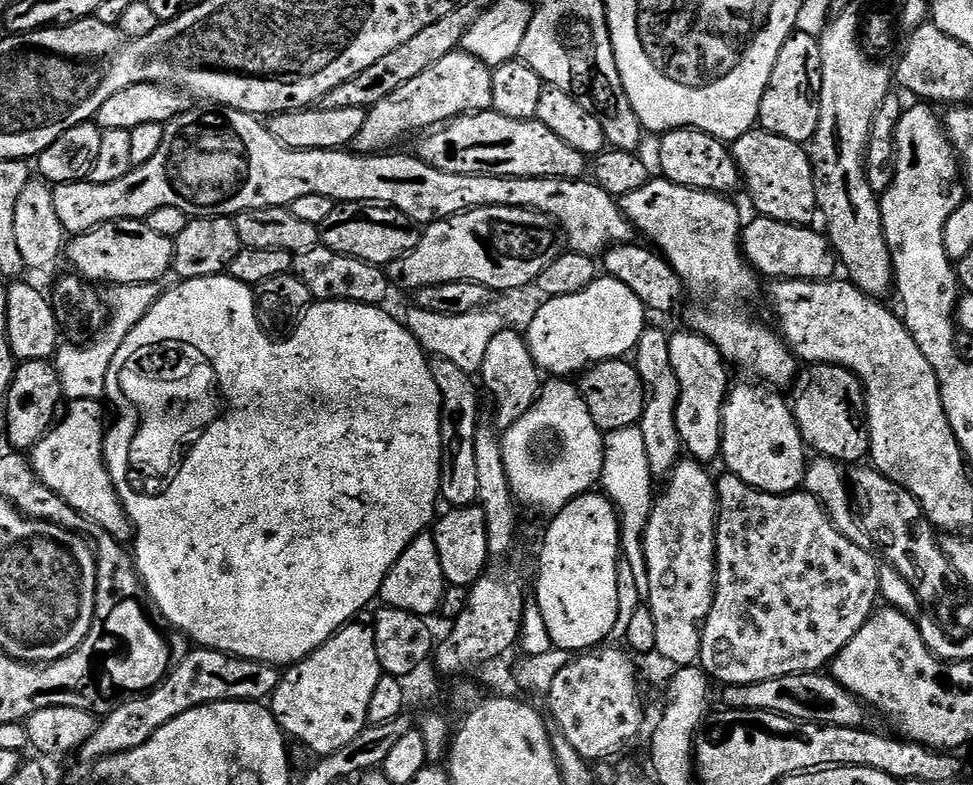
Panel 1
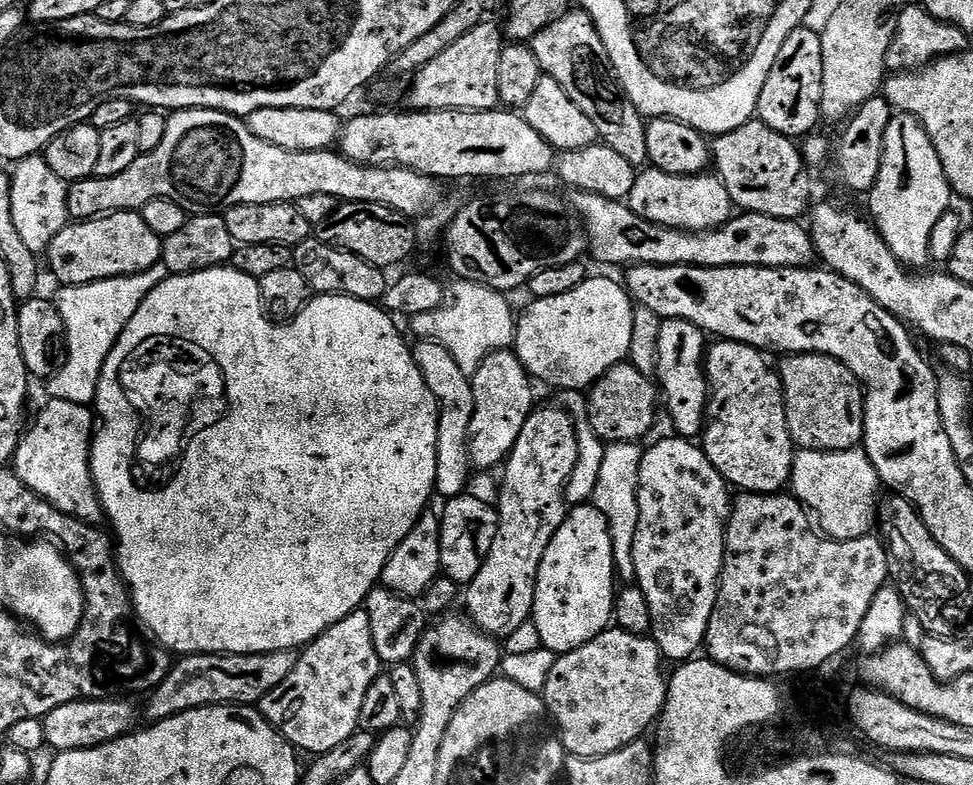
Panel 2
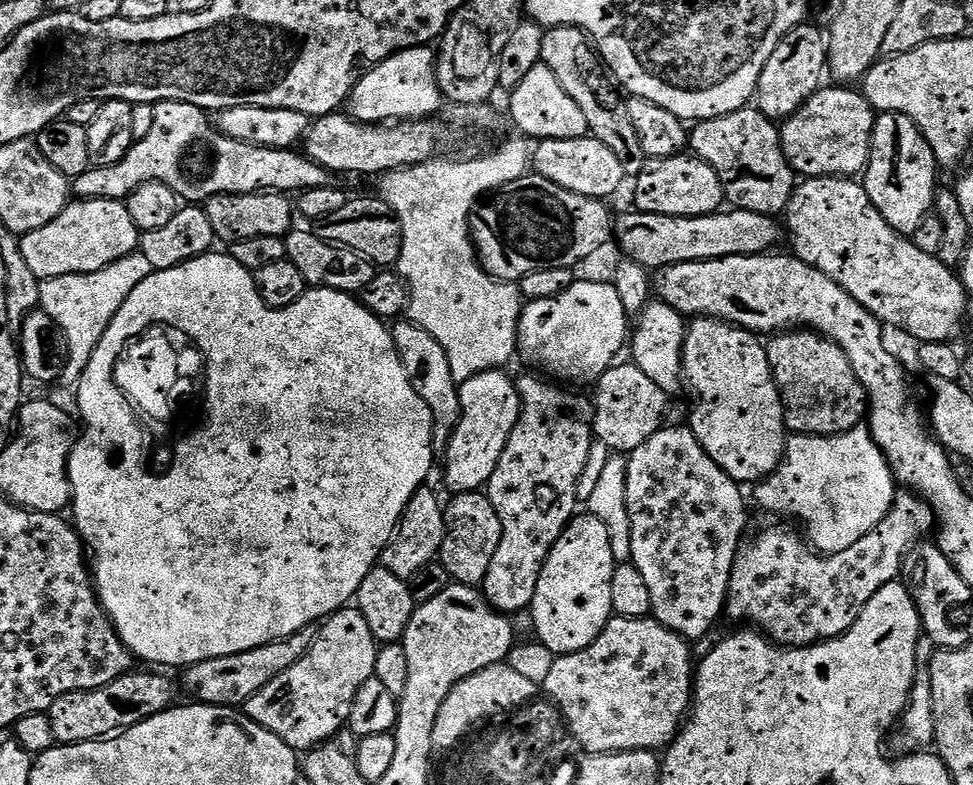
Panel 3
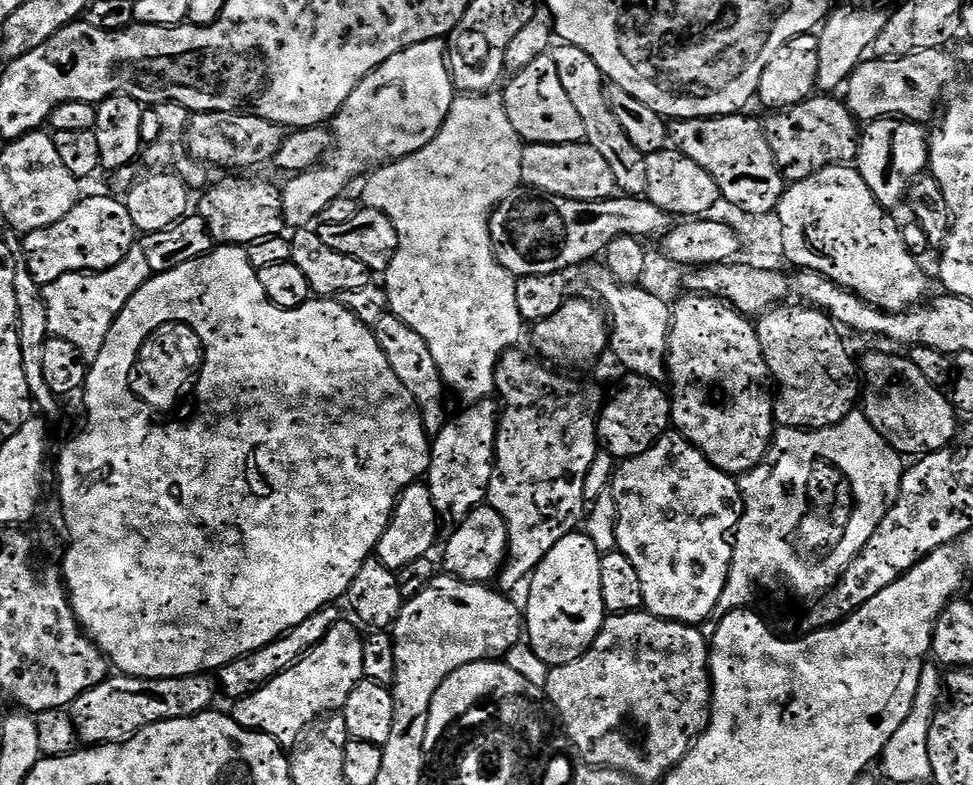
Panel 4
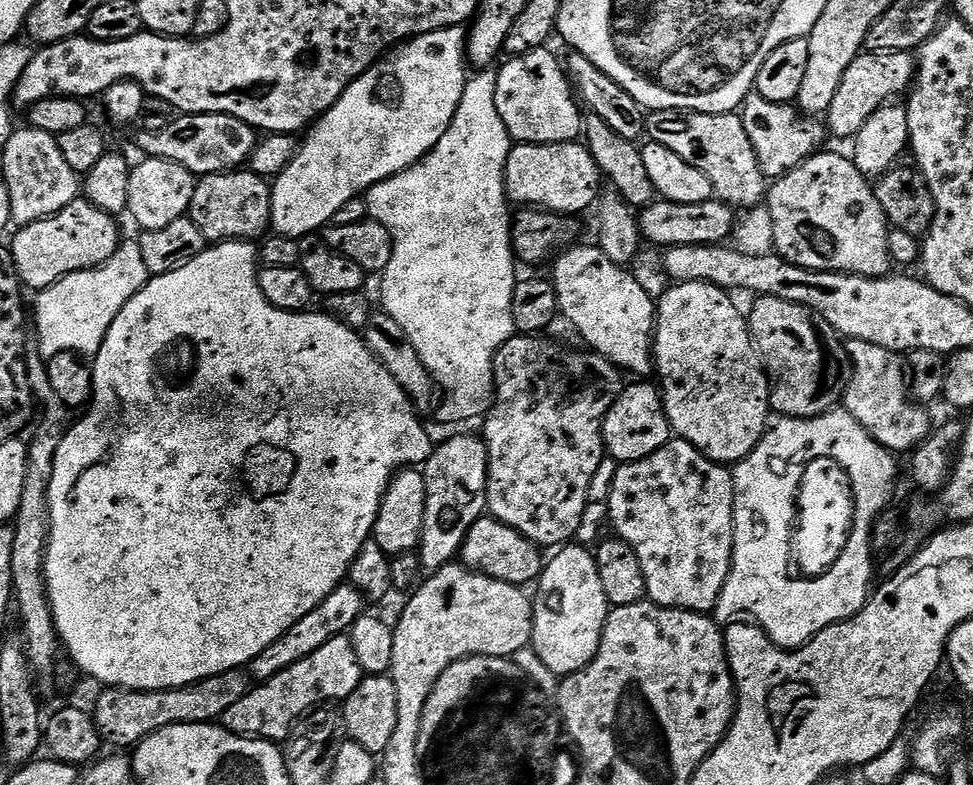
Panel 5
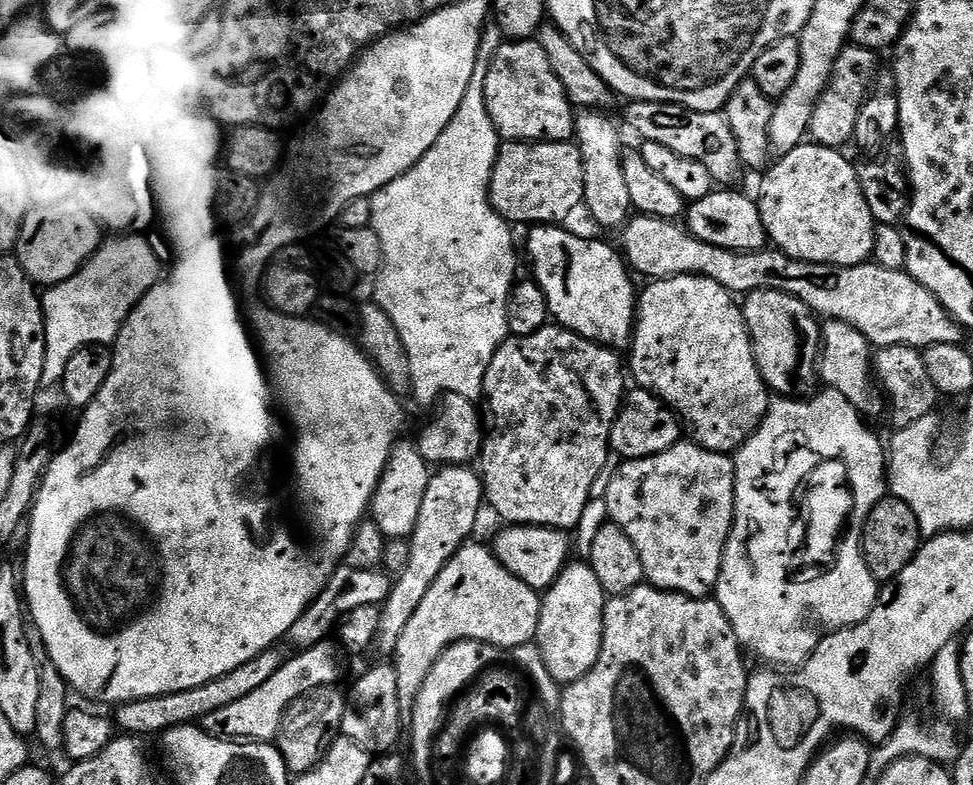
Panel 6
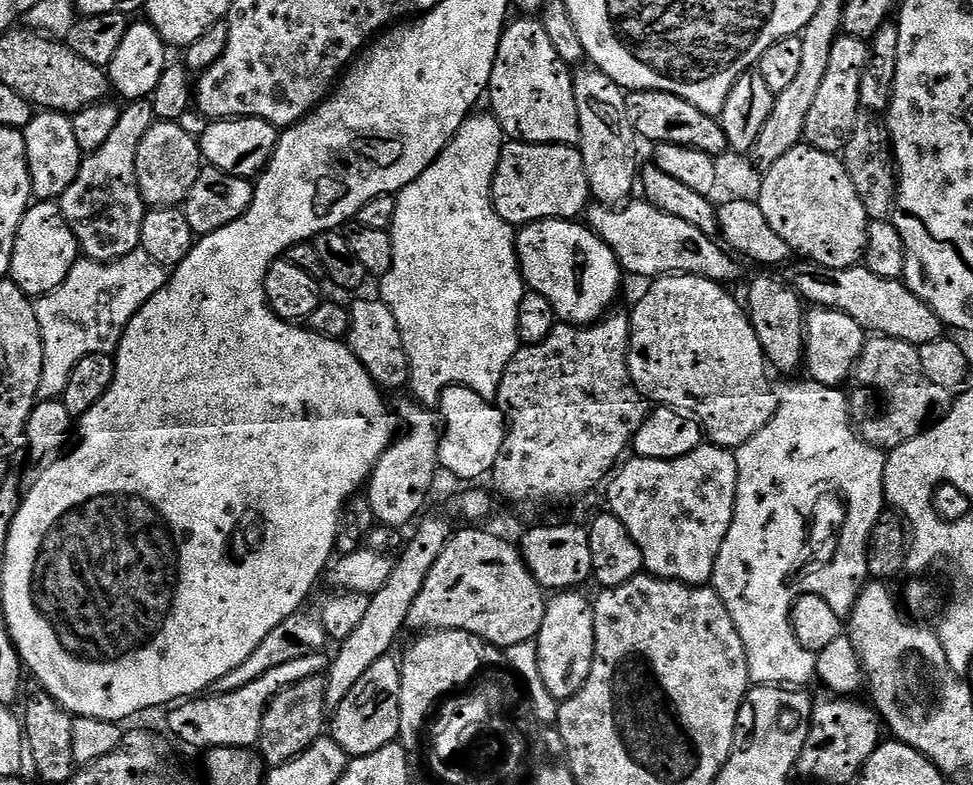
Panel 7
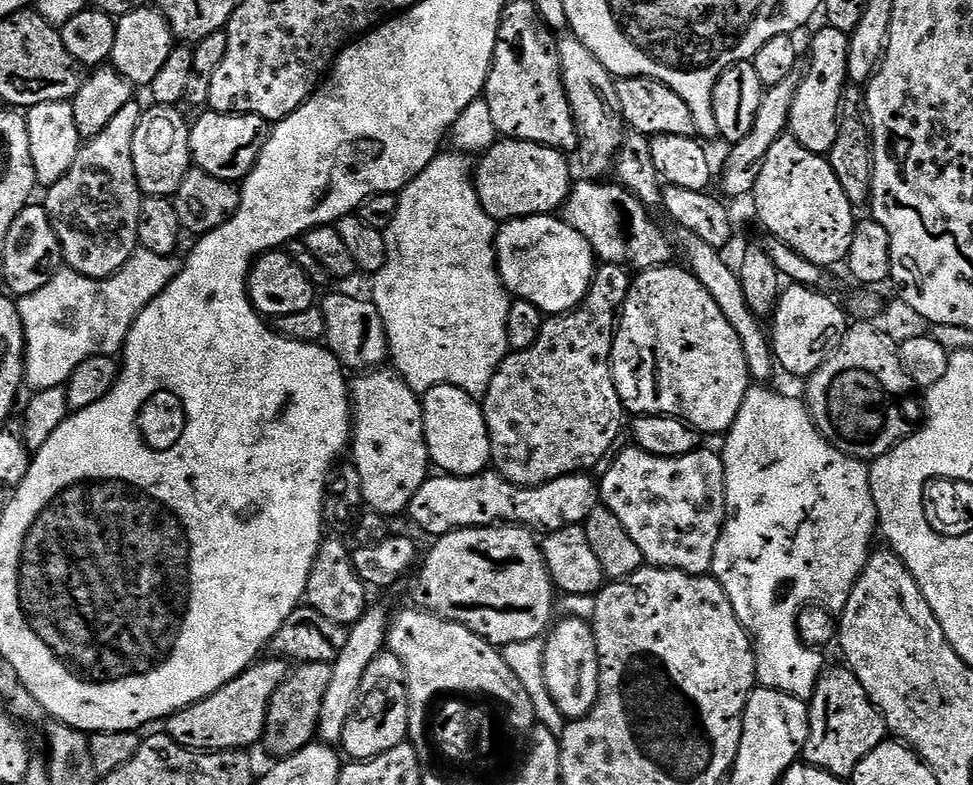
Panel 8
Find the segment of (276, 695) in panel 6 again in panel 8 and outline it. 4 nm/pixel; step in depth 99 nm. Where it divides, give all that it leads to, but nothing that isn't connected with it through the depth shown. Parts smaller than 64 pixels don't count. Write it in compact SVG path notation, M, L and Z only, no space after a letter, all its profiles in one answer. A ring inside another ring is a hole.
M283 658L267 659L261 659L253 664L241 676L219 688L214 694L207 696L205 700L199 700L198 703L191 704L189 708L178 710L174 715L167 717L166 735L174 742L178 742L178 746L193 748L196 752L231 752L251 749L251 744L259 745L264 739L264 727L266 726L270 698L276 693L278 686L287 678L290 671L289 661Z

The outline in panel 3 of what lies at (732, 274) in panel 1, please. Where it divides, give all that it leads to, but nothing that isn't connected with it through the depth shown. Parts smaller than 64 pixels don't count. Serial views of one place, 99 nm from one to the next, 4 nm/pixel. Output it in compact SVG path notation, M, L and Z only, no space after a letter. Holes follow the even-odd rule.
M691 154L671 156L665 160L649 160L642 174L635 177L636 204L641 212L663 216L710 216L721 211L725 203L724 187L706 162Z

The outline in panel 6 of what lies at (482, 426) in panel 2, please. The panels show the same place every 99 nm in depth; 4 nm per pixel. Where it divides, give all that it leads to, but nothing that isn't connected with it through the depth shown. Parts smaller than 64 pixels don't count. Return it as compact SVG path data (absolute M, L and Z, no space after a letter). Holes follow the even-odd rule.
M444 466L431 473L426 498L422 498L422 514L418 514L416 529L408 540L410 562L406 562L406 570L393 579L390 594L379 605L380 621L376 623L374 648L384 655L381 657L388 658L395 653L398 638L402 638L402 630L406 630L406 622L410 622L422 598L426 598L426 590L434 586L434 578L442 574L446 562L454 558L456 551L473 539L472 531L480 516L480 504L482 508L484 503L483 479L471 467Z

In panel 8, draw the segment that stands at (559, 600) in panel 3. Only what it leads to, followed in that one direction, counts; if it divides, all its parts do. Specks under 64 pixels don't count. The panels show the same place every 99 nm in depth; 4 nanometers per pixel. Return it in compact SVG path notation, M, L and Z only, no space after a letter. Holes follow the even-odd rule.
M587 619L559 620L551 625L544 640L544 673L546 690L550 690L550 698L554 698L554 706L558 706L565 721L571 722L590 714L598 698L600 663L591 623Z

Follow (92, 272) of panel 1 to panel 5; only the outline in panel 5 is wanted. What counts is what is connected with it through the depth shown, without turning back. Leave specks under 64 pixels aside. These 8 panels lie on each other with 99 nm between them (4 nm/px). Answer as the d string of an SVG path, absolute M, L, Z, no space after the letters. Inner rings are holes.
M78 198L70 202L62 211L44 220L38 220L33 224L25 224L19 229L20 232L10 243L12 265L16 267L16 274L20 278L21 285L25 289L39 290L49 288L51 284L57 284L64 276L71 272L81 272L87 268L97 268L114 250L122 243L120 228L116 225L117 217L110 212L98 210L87 198Z

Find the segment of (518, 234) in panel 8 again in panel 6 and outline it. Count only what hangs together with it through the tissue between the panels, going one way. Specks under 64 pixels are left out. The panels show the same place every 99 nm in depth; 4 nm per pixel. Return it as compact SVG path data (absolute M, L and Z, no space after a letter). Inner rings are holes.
M536 226L528 236L528 252L532 255L534 279L546 294L549 317L559 327L577 332L582 338L605 344L608 348L624 350L632 343L632 333L636 327L638 288L632 285L634 279L623 255L600 240L587 240L567 232L564 226Z

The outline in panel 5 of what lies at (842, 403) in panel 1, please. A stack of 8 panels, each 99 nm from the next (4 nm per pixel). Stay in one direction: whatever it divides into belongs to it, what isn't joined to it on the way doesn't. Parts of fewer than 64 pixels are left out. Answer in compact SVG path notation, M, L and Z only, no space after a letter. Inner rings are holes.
M756 296L753 299L752 313L747 313L748 333L752 336L752 345L756 347L756 355L764 365L770 389L770 408L780 416L812 418L831 412L841 403L844 395L842 379L842 348L838 341L838 333L831 328L814 310L804 304L790 302L786 298L773 296Z

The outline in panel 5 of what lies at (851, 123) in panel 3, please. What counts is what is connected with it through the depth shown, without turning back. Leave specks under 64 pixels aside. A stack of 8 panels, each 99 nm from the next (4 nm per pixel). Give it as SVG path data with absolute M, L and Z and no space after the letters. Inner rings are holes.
M755 90L748 93L738 109L738 115L742 126L746 126L750 146L754 146L754 154L758 156L758 166L769 181L785 176L825 147L826 128L819 119L801 114L792 104L770 102Z

